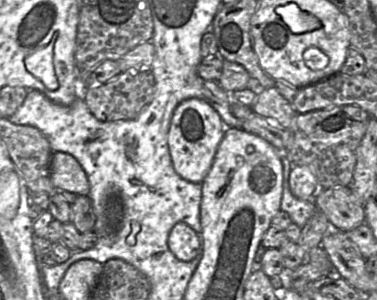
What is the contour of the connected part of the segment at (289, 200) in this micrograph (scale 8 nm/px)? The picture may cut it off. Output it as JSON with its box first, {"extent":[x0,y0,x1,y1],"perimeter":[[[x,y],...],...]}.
{"extent":[279,150,317,228],"perimeter":[[[279,150],[279,156],[283,164],[283,192],[280,208],[289,214],[293,223],[303,228],[317,207],[314,200],[302,200],[291,193],[289,178],[291,169],[295,165],[291,164],[285,151]]]}

